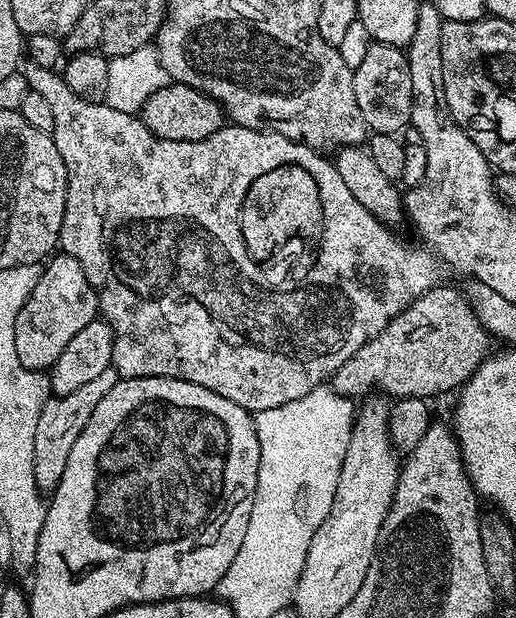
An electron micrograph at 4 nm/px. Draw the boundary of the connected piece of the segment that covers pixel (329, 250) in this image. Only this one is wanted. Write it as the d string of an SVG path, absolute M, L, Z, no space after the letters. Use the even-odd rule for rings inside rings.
M27 60L21 66L20 72L26 77L27 90L42 95L52 107L52 123L54 128L52 136L56 143L56 151L60 151L60 159L64 159L64 167L66 168L66 178L68 179L68 187L66 188L66 206L64 207L64 223L60 227L60 235L58 243L61 252L65 256L76 259L76 263L80 263L80 267L84 267L84 275L88 279L88 283L92 283L92 287L98 292L98 311L101 320L106 321L114 332L114 342L112 343L112 359L111 366L118 372L119 378L127 377L171 377L172 379L180 379L188 383L196 383L200 387L204 387L208 391L216 391L216 395L224 395L224 399L232 399L232 403L236 403L240 407L249 409L251 414L259 413L260 411L268 411L272 407L280 407L289 401L300 399L304 395L308 395L308 391L312 391L315 387L323 384L327 379L333 378L334 373L340 367L344 367L344 363L348 363L348 359L352 359L352 355L356 355L356 351L360 351L360 347L364 347L364 343L368 343L380 331L384 331L384 327L388 327L390 320L396 315L400 315L411 305L414 300L420 295L424 295L429 289L434 288L439 284L438 265L434 262L434 257L430 253L425 253L422 249L413 249L410 245L405 245L396 234L393 233L391 226L387 222L382 221L376 215L372 215L372 211L367 211L356 198L353 197L352 191L348 191L348 187L344 184L344 179L340 179L340 171L336 171L333 160L329 156L323 155L317 149L311 149L308 145L301 145L299 141L288 139L279 133L271 133L260 129L249 129L248 127L240 127L233 123L223 124L221 129L217 129L212 135L208 135L208 139L200 139L199 141L173 141L172 139L159 139L152 131L148 131L148 127L142 122L141 116L133 113L125 113L124 111L116 111L112 107L108 107L105 103L96 101L86 101L82 97L77 97L68 87L68 83L62 78L61 72L49 69L48 67L40 67L36 62ZM270 169L270 173L280 171L282 169L298 169L302 173L306 173L310 177L310 181L314 183L316 189L316 199L322 199L322 203L318 205L318 221L312 229L306 231L292 231L288 233L284 239L274 239L270 243L270 235L268 235L268 243L266 243L266 235L258 235L262 231L246 231L244 229L244 207L246 207L246 187L248 183L256 177L258 181L262 177L266 177L266 171Z

